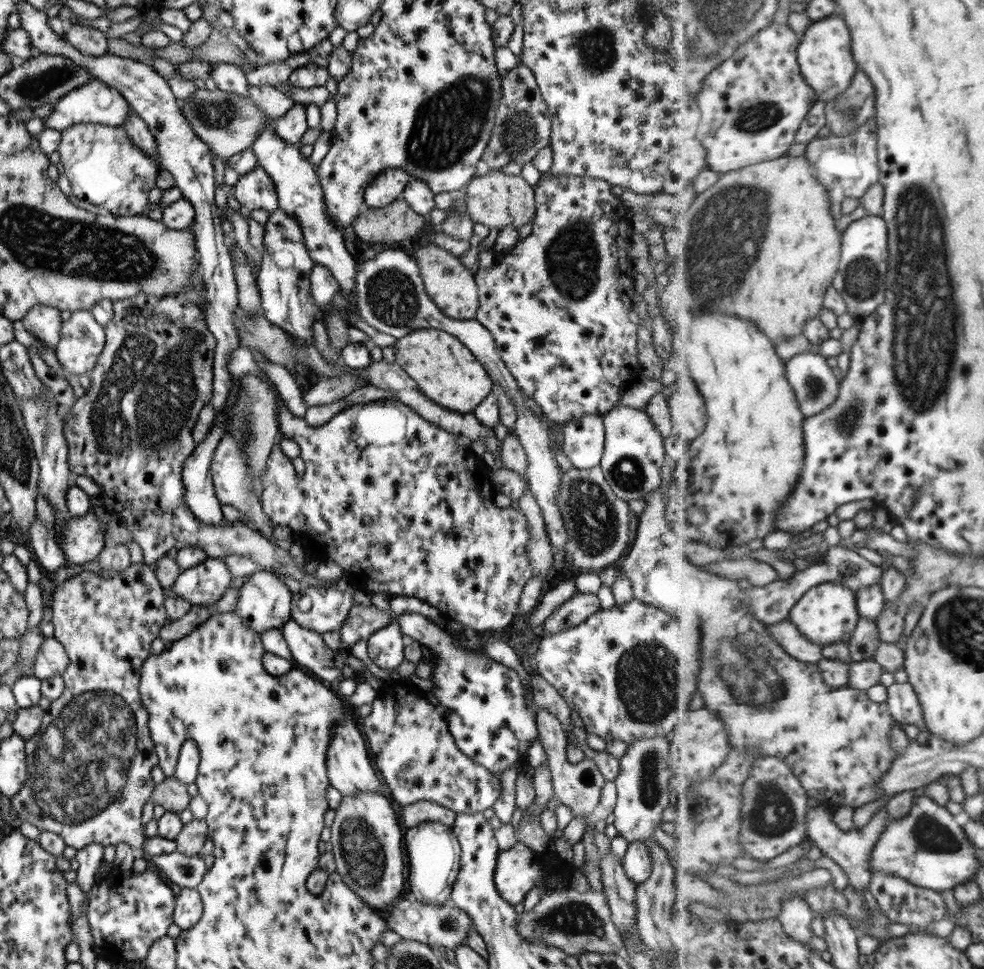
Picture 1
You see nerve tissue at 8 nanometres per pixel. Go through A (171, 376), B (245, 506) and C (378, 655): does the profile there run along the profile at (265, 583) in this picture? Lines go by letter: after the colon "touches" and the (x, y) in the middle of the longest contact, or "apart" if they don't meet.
A: touches (267, 571)
B: apart
C: apart

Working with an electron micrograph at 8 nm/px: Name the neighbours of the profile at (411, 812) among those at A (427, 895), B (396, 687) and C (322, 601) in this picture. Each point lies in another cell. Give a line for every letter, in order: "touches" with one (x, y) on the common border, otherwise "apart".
A: touches (430, 822)
B: touches (432, 802)
C: apart

